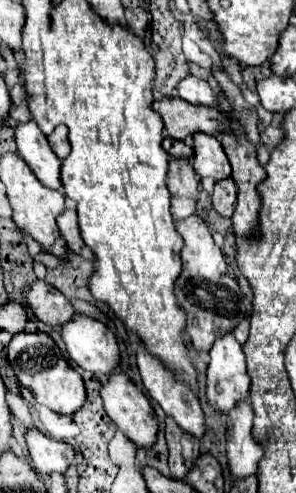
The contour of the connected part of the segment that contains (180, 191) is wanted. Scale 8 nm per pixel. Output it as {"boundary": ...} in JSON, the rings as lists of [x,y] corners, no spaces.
{"boundary":[[[170,158],[168,164],[168,190],[172,196],[188,196],[196,200],[198,196],[198,174],[194,172],[190,160],[186,158]]]}

